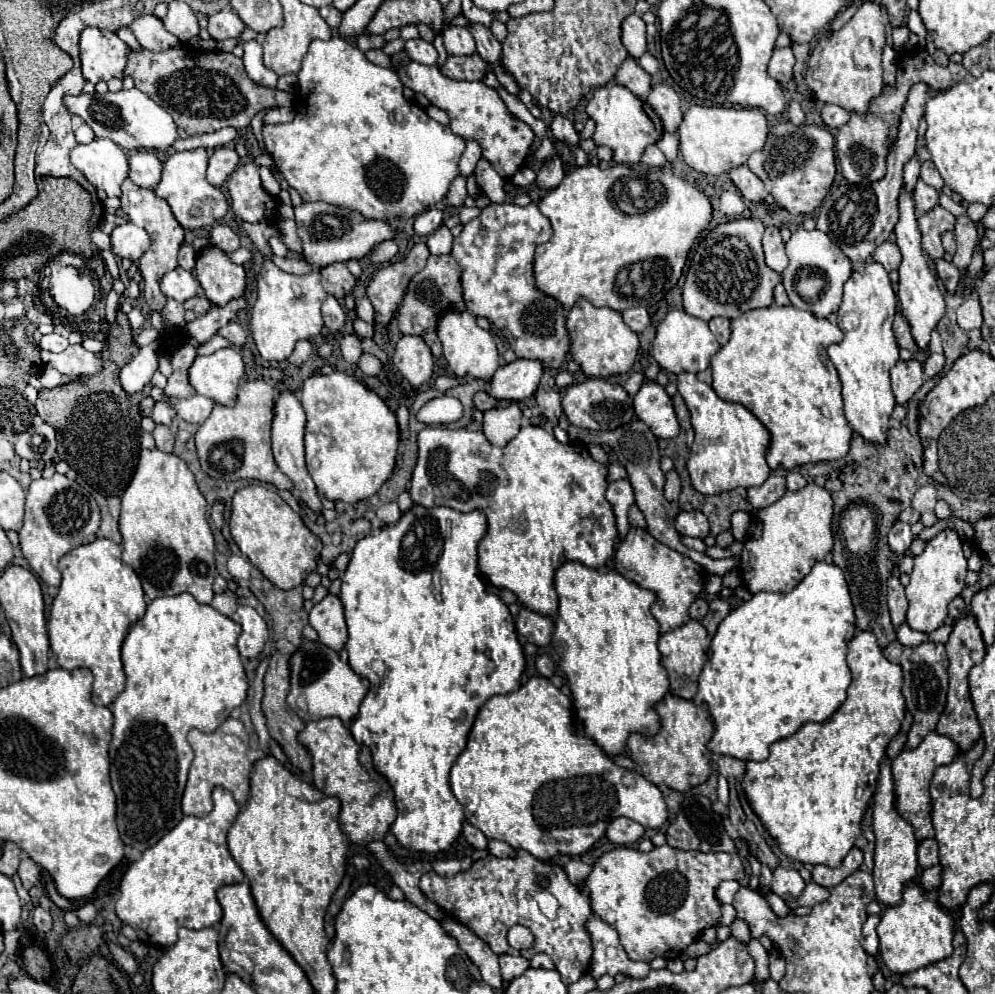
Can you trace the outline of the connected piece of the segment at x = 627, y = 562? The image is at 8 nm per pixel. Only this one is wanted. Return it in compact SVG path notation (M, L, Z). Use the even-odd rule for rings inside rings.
M629 528L627 536L615 552L615 570L641 588L649 588L657 594L657 600L651 606L651 614L659 622L661 634L667 634L691 620L689 606L703 590L703 570L691 558L663 546L643 528Z

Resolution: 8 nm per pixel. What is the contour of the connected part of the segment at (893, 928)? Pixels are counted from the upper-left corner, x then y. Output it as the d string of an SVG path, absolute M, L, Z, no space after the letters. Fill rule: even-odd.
M911 884L903 890L903 900L901 904L897 906L889 906L883 910L881 914L881 922L877 926L877 936L879 936L879 954L885 962L885 966L891 970L891 972L897 972L897 974L907 974L911 970L917 970L919 966L927 966L931 962L939 962L947 956L953 954L953 934L955 934L955 928L953 928L953 916L937 902L937 888L933 890L925 890L923 886L919 884Z

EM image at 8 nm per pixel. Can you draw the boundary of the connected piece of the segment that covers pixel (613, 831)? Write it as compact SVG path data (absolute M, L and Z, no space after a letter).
M615 818L609 826L607 826L607 838L613 844L633 844L637 840L641 840L645 834L645 828L629 818Z

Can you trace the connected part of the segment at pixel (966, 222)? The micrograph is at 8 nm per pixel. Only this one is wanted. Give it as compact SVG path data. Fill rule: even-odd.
M963 214L957 218L957 224L955 224L955 238L957 238L957 252L953 256L953 264L959 268L959 270L965 270L971 262L971 256L973 256L973 250L975 246L979 244L979 236L977 236L977 228L975 224Z

